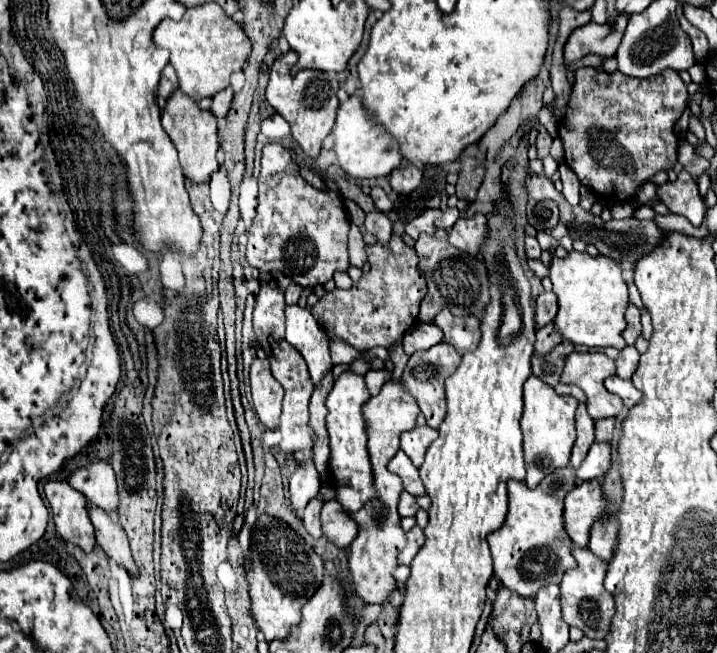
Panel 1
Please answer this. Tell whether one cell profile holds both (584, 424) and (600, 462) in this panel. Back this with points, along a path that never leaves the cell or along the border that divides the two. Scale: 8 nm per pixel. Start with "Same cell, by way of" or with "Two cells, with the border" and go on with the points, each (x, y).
Two cells, with the border (575, 470), (584, 462), (585, 456), (588, 454), (590, 447), (595, 442)

